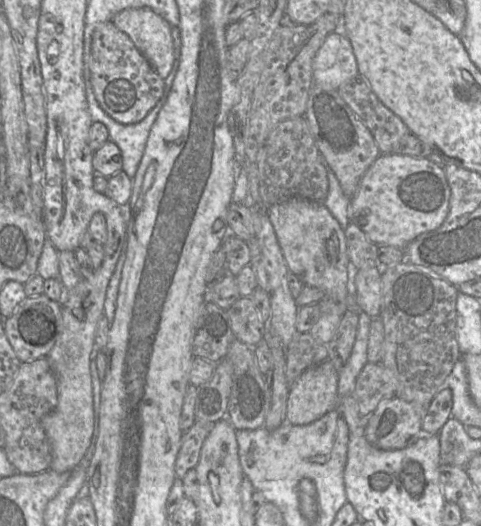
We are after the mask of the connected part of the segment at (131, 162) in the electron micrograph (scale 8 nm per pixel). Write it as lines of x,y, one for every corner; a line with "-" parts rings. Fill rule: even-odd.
92,84
85,85
85,89
92,121
94,123
101,122
107,127
109,132
108,141
115,143
121,151
122,171
131,179
134,179
145,151
150,130
167,100
167,94
163,94
159,104
156,104
140,122
125,125
111,118
101,108
94,95

